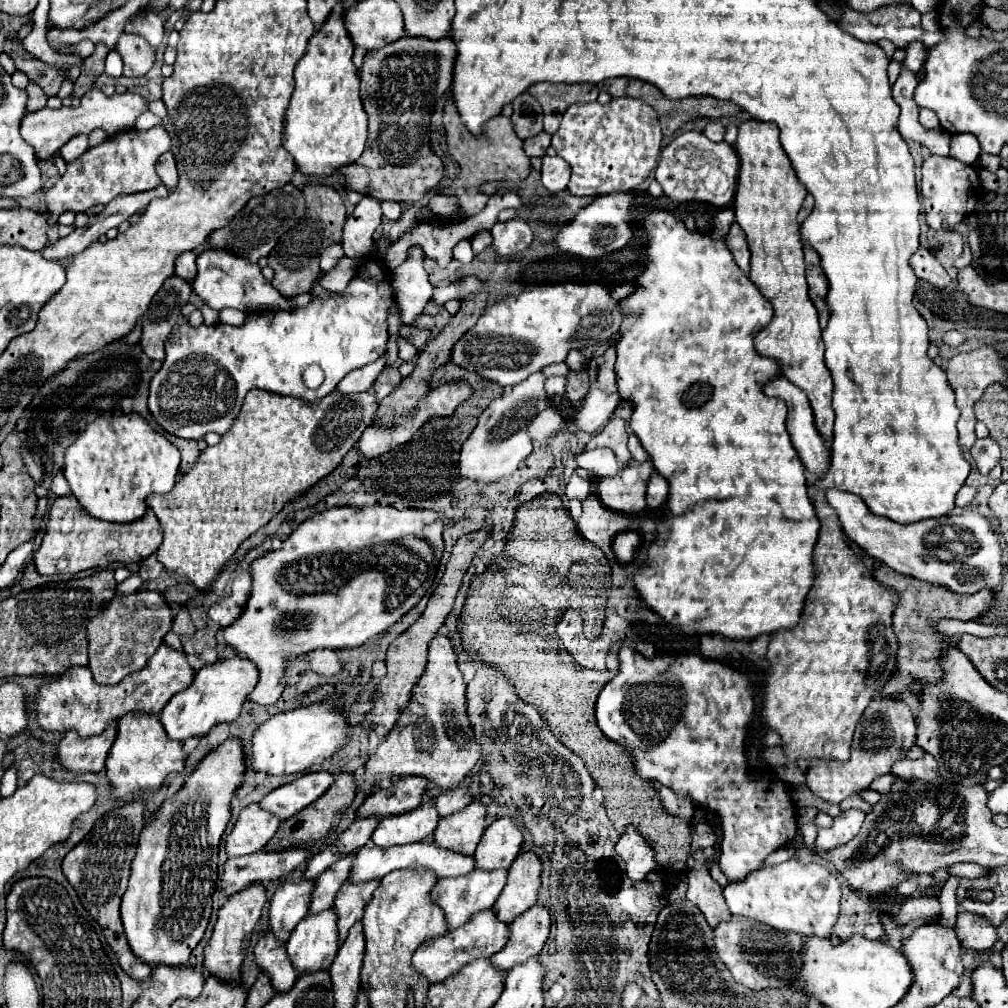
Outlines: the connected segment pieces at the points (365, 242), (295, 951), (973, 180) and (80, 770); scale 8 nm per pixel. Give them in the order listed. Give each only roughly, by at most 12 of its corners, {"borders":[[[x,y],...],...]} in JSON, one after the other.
{"borders":[[[363,197],[343,229],[344,256],[361,257],[381,223],[377,199]],[[337,913],[303,917],[287,941],[299,973],[329,969]],[[931,155],[921,205],[933,229],[951,229],[981,193],[977,171]],[[117,721],[97,737],[69,731],[57,759],[73,775],[99,773]]]}

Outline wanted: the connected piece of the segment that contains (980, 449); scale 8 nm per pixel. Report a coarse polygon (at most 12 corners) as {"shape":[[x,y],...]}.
{"shape":[[977,439],[971,457],[987,475],[1001,459],[995,439]]}

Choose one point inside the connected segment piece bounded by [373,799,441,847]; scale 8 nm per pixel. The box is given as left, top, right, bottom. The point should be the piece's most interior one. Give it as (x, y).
(418, 825)

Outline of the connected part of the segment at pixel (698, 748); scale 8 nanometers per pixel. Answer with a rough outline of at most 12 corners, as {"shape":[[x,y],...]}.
{"shape":[[619,651],[597,723],[641,777],[721,817],[729,883],[795,839],[751,781],[749,677]]}

